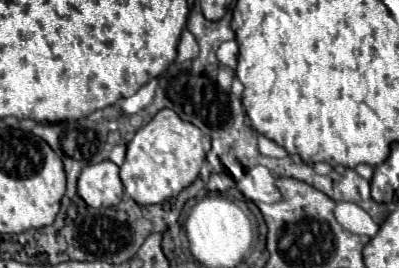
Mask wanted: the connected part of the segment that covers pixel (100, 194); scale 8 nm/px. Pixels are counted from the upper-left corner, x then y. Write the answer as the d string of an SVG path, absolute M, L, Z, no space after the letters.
M113 161L87 165L81 171L77 193L89 207L117 205L123 197L123 183L119 179L119 167Z

